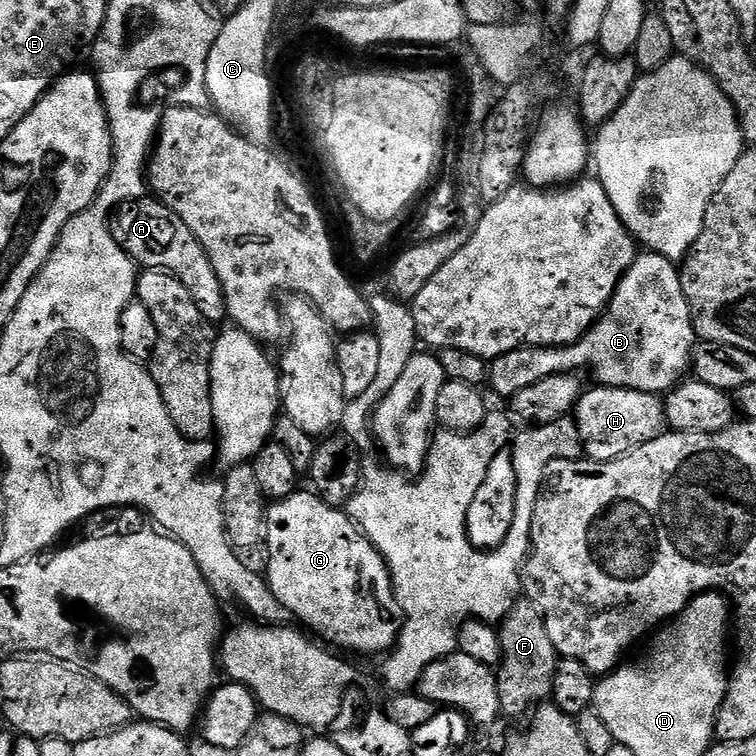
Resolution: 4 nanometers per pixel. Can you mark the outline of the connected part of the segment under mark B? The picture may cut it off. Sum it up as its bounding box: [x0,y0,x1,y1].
[486,251,697,398]

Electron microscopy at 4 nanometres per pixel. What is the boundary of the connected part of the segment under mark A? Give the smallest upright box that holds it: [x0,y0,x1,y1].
[110,198,227,322]

